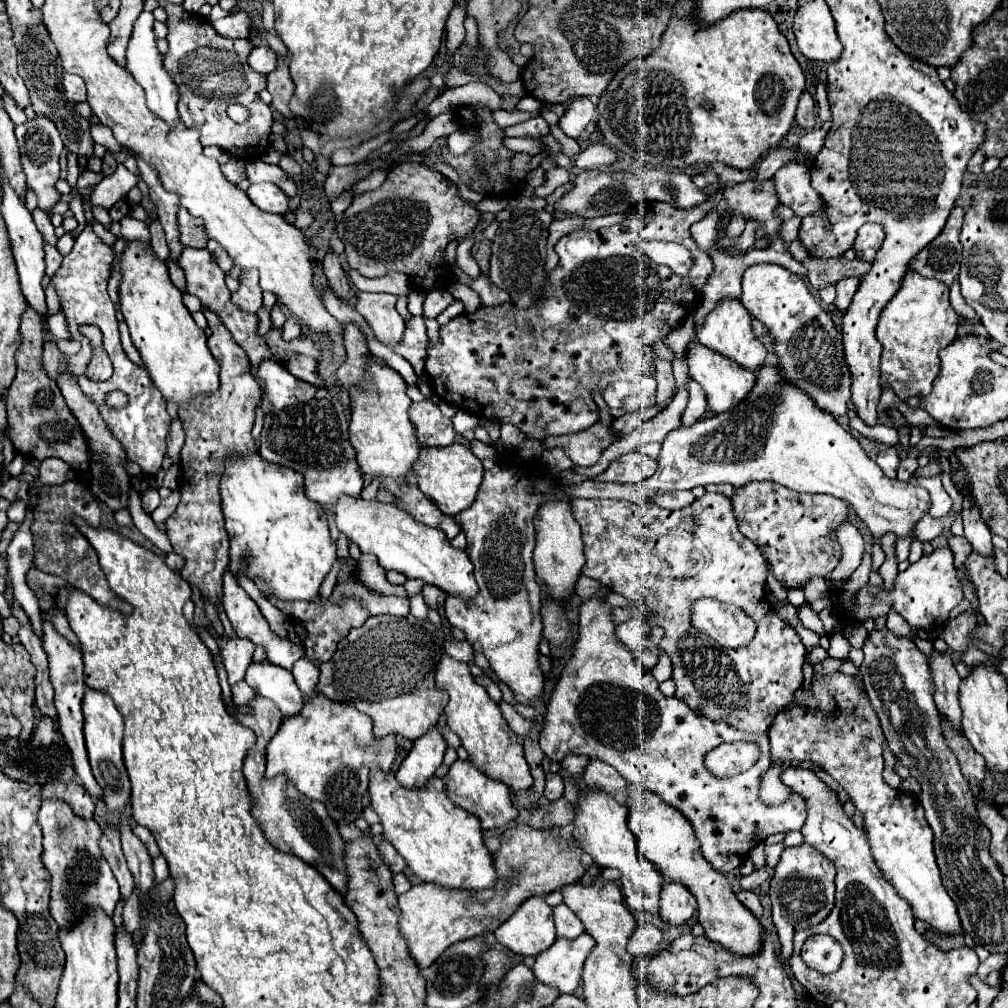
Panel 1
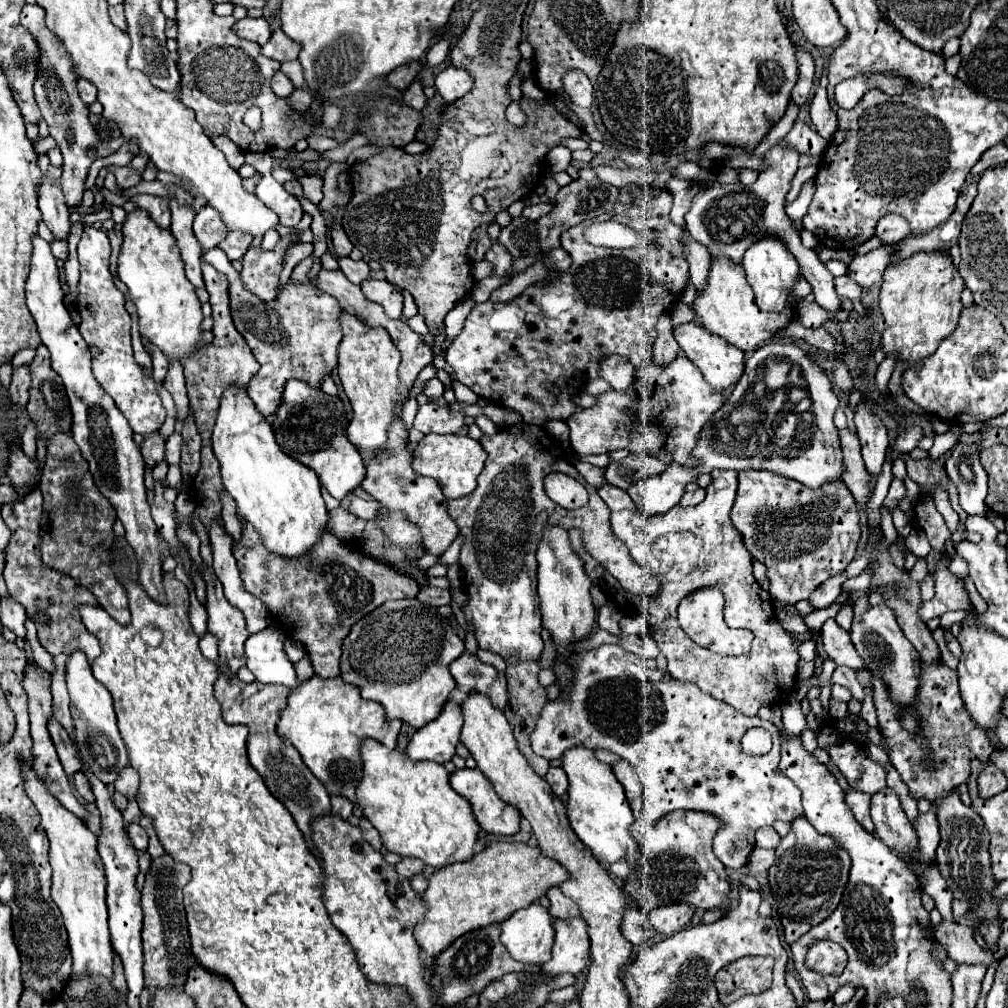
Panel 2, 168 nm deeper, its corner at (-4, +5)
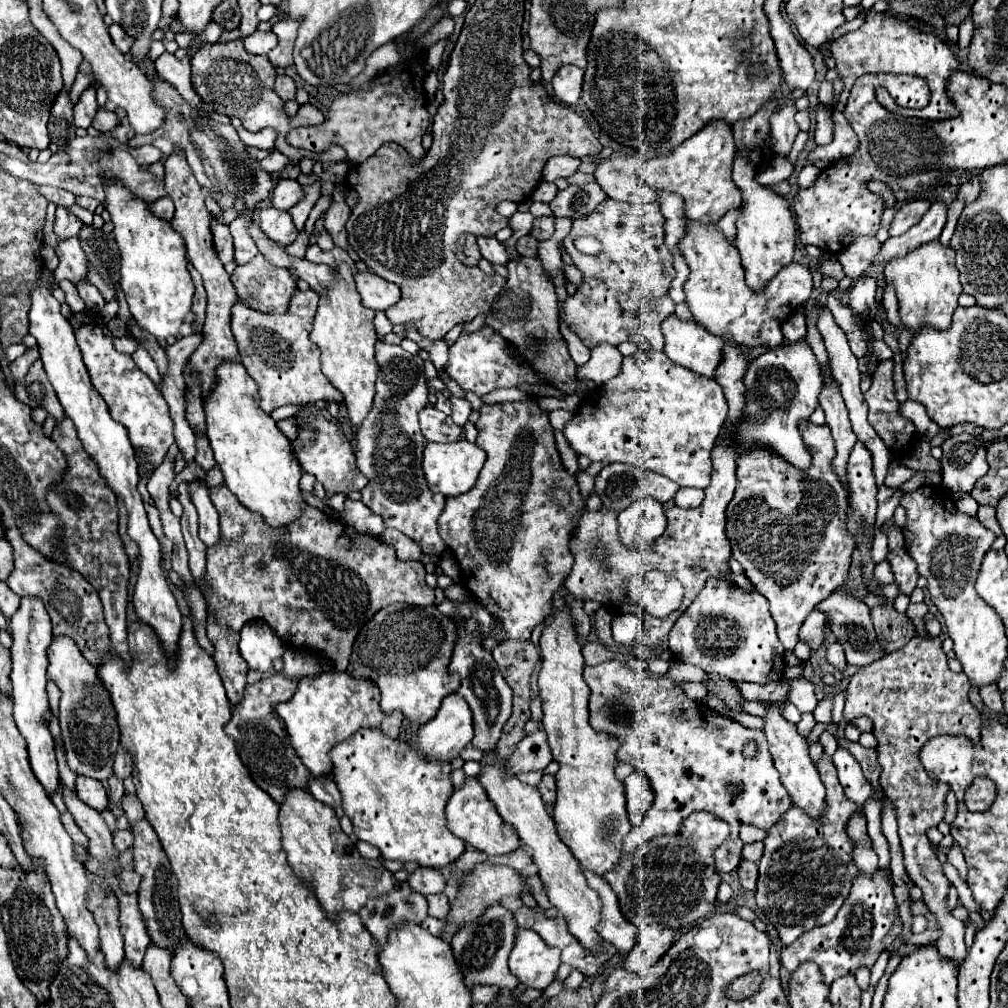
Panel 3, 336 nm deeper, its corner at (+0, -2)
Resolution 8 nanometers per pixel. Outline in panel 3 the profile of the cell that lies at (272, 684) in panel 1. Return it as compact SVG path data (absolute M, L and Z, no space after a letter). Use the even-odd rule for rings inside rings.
M248 621L240 633L240 653L248 663L248 669L258 669L268 675L270 669L274 669L274 659L282 659L286 645L274 635L268 623Z

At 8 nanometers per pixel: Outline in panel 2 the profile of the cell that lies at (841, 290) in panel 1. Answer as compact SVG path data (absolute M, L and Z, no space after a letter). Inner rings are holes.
M882 244L880 248L870 250L864 256L856 256L854 262L850 262L850 266L848 266L848 276L852 280L856 280L862 288L870 288L872 284L880 284L882 274L886 270L886 266L890 264L890 258L896 250L898 250L898 244L892 244L892 246Z

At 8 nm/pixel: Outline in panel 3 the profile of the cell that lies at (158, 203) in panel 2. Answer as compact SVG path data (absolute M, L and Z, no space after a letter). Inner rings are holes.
M162 197L154 203L150 203L150 211L158 217L158 219L164 219L164 221L170 221L174 217L174 203L170 197Z

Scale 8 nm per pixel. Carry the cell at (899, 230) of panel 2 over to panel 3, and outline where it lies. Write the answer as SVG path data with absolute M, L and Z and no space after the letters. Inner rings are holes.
M914 199L914 201L908 201L906 205L902 205L896 211L892 223L888 225L888 233L890 235L902 235L902 233L906 233L912 225L916 225L922 219L922 215L930 209L930 205L932 205L930 199Z

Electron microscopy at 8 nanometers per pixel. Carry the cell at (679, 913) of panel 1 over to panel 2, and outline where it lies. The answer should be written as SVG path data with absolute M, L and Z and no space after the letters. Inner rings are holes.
M670 904L670 906L656 908L654 912L650 912L648 930L656 932L662 938L672 936L672 934L684 930L684 926L690 922L692 914L694 914L694 908L688 904Z

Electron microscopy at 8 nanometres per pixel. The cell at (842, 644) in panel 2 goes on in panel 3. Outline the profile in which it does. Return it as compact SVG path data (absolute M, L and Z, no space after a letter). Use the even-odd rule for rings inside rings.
M914 635L906 647L882 657L878 663L856 669L846 689L844 707L846 721L866 715L874 723L872 733L878 741L876 753L882 767L880 785L896 809L906 871L914 885L922 887L926 905L942 925L942 937L936 943L938 953L956 967L960 967L968 955L964 945L964 923L952 917L946 909L950 881L942 873L940 861L926 837L926 829L938 825L944 819L944 799L950 791L950 785L936 781L926 773L920 763L920 749L938 735L964 735L974 743L980 741L982 719L978 709L968 699L968 689L970 683L966 675L952 673L948 669L942 641L938 637L922 639L920 635Z

